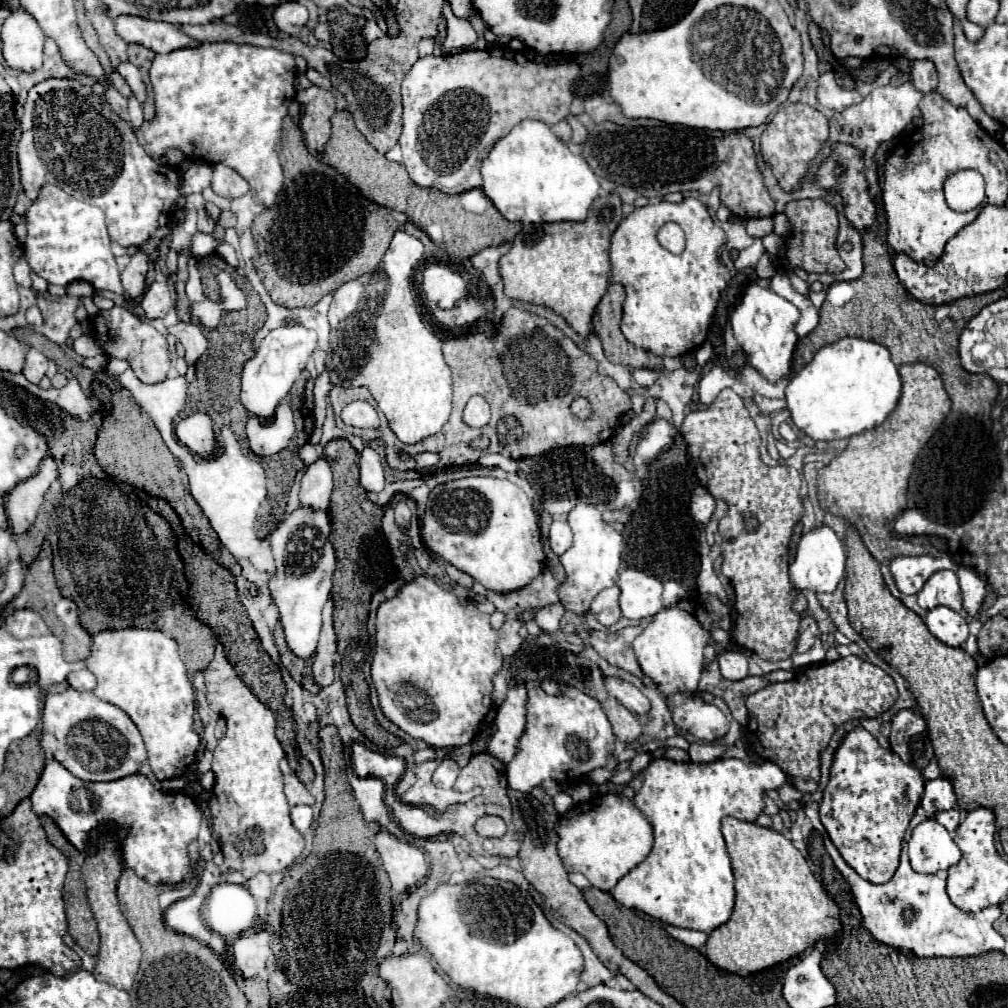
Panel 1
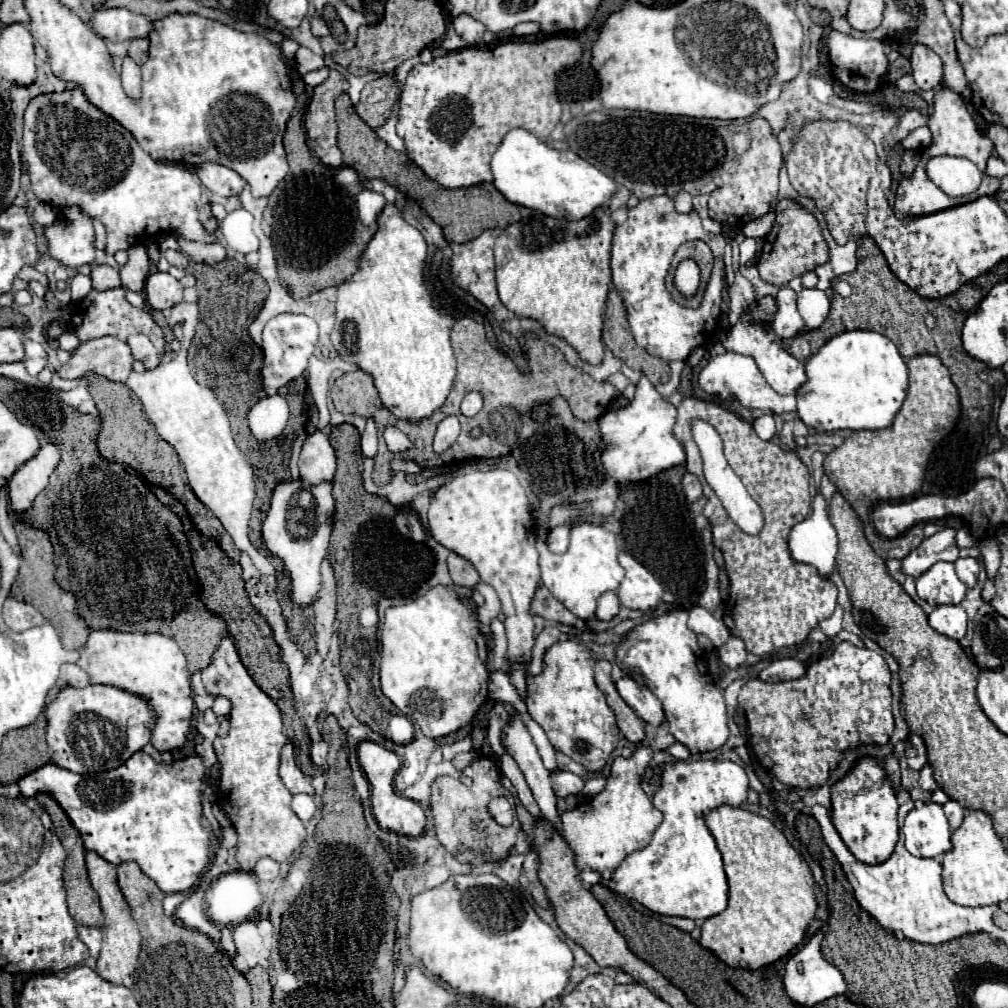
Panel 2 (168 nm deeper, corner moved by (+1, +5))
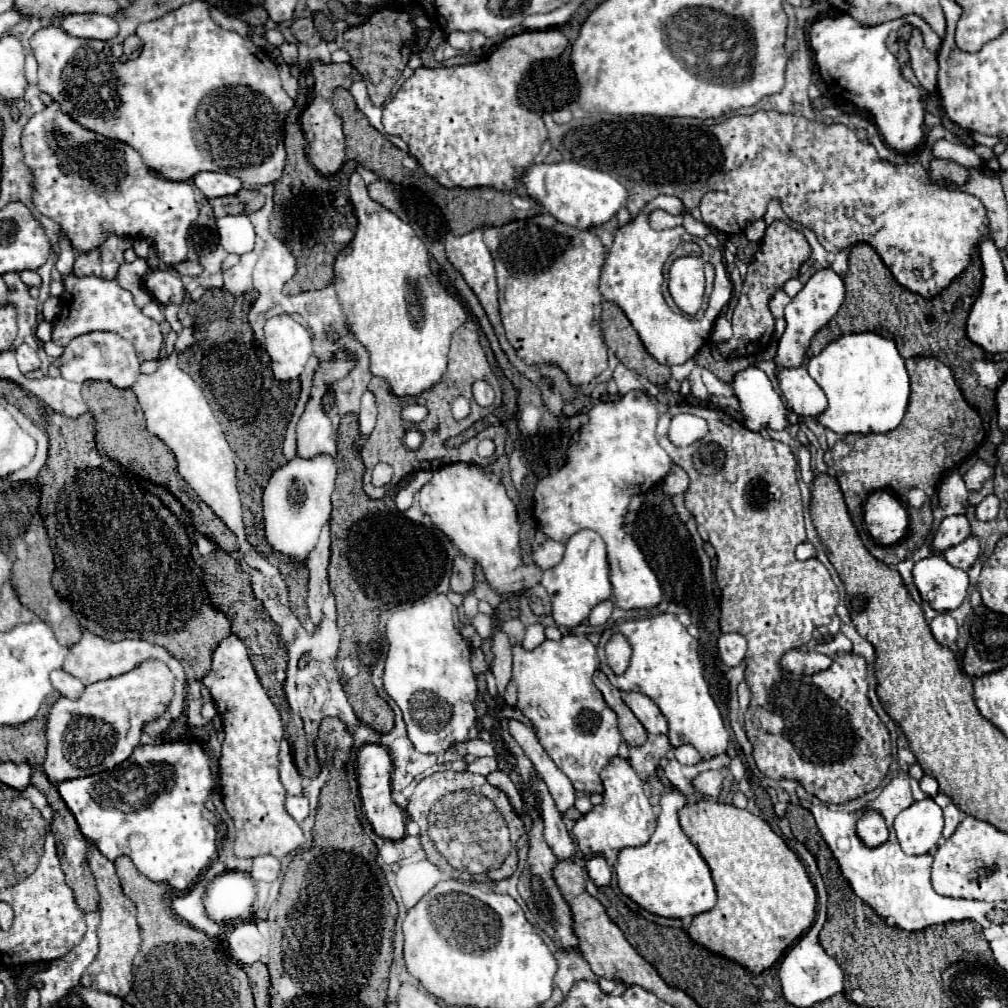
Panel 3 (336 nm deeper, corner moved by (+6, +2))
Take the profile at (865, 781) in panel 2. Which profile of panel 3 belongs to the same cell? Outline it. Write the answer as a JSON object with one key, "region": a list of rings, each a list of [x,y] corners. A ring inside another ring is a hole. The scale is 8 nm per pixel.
{"region":[[[865,811],[855,825],[855,833],[869,849],[875,849],[889,839],[887,823],[879,811]]]}

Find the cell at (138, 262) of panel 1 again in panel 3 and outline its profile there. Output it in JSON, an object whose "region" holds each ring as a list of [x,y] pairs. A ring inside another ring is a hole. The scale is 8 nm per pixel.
{"region":[[[137,257],[133,263],[123,263],[117,273],[117,283],[133,295],[137,307],[143,307],[151,301],[147,289],[143,289],[143,277],[147,275],[147,271],[149,271],[147,261]]]}

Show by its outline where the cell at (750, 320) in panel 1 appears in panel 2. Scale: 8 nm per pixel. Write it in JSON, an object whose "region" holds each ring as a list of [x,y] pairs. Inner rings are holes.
{"region":[[[772,296],[758,300],[758,306],[754,308],[754,312],[744,314],[740,318],[740,322],[736,326],[732,326],[726,334],[724,334],[724,342],[722,346],[726,350],[738,352],[738,354],[750,354],[756,364],[760,366],[760,372],[764,374],[764,378],[768,380],[768,384],[778,392],[778,394],[796,394],[796,390],[808,380],[806,372],[804,372],[804,362],[796,360],[792,354],[788,354],[786,350],[780,348],[780,338],[774,334],[772,330],[772,320],[774,320],[774,312],[776,312],[776,300]]]}

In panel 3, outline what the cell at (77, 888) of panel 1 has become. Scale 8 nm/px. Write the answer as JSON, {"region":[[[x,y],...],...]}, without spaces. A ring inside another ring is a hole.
{"region":[[[35,771],[35,773],[31,775],[31,785],[37,787],[37,789],[47,797],[47,801],[49,801],[49,805],[51,805],[51,809],[53,809],[51,831],[53,831],[53,835],[55,835],[57,853],[59,853],[59,859],[61,859],[61,869],[63,869],[63,873],[65,873],[67,885],[73,889],[75,903],[77,903],[77,907],[79,907],[83,913],[91,913],[91,911],[95,911],[97,905],[99,905],[99,893],[97,893],[97,889],[95,889],[95,879],[93,879],[93,873],[91,873],[91,869],[89,869],[87,857],[85,857],[89,843],[87,843],[85,837],[81,835],[75,817],[71,815],[71,811],[67,809],[67,805],[65,805],[63,799],[59,797],[57,787],[45,777],[43,771]]]}

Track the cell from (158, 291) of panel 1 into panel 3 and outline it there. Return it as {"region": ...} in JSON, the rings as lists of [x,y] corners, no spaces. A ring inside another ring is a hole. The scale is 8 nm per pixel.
{"region":[[[153,271],[145,277],[145,287],[147,291],[159,301],[161,305],[169,303],[181,303],[183,301],[183,283],[179,277],[167,273],[167,271]]]}

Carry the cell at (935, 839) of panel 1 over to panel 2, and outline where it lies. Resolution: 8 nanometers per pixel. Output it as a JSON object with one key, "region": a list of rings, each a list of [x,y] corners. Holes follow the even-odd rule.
{"region":[[[924,802],[910,810],[904,818],[902,832],[908,852],[920,858],[936,858],[952,848],[950,824],[942,806],[936,802]]]}

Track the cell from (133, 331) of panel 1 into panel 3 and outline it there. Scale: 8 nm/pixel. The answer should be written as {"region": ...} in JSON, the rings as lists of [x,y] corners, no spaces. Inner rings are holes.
{"region":[[[67,275],[65,281],[65,295],[61,301],[61,313],[57,321],[53,323],[53,341],[57,345],[67,345],[71,339],[91,333],[91,331],[113,331],[133,343],[139,361],[151,361],[159,359],[161,351],[161,329],[159,323],[145,317],[141,309],[133,303],[131,293],[127,293],[123,287],[119,287],[117,281],[107,281],[99,277],[75,277]]]}

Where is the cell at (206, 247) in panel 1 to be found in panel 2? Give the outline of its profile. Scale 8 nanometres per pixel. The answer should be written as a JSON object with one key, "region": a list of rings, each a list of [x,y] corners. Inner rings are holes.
{"region":[[[78,88],[58,94],[42,94],[28,104],[24,114],[22,156],[28,164],[32,192],[40,202],[54,206],[56,210],[64,206],[80,206],[82,214],[98,218],[104,224],[106,254],[128,250],[130,246],[140,244],[148,236],[162,230],[172,230],[172,234],[182,236],[184,240],[216,240],[214,234],[208,234],[198,220],[198,202],[202,190],[196,174],[180,164],[152,160],[126,128],[94,108]]]}

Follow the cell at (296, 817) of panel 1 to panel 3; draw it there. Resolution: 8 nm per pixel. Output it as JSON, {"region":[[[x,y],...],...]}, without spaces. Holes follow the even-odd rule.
{"region":[[[299,795],[299,797],[287,797],[285,809],[287,809],[287,813],[289,813],[297,823],[301,823],[301,821],[309,815],[309,799],[303,797],[303,795]]]}

